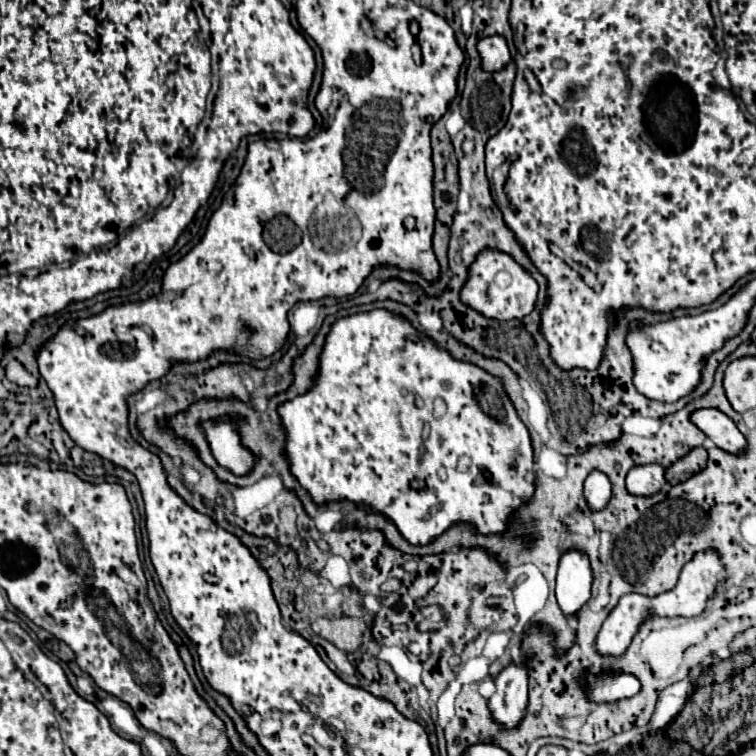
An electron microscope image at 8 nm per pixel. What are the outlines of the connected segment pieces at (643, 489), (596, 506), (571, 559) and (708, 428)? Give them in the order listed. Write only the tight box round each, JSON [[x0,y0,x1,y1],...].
[[627,464,665,498],[583,472,611,512],[555,552,593,616],[691,408,747,454]]

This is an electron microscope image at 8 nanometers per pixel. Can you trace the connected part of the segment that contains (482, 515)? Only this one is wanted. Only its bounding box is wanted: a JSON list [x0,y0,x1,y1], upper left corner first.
[279,310,535,546]

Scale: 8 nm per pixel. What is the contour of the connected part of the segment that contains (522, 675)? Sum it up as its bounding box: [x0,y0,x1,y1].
[487,660,527,728]

